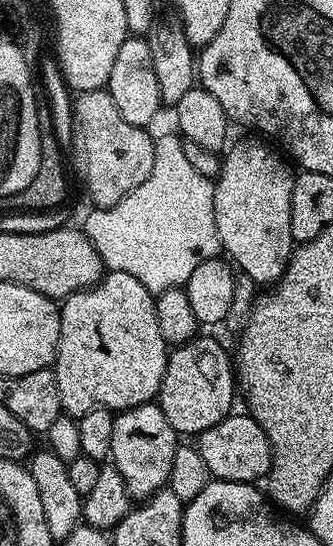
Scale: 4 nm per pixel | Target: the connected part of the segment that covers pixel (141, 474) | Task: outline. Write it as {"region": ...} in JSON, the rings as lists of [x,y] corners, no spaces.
{"region":[[[150,402],[134,408],[126,408],[115,415],[111,433],[109,460],[123,474],[127,490],[134,501],[141,502],[166,487],[171,474],[171,461],[179,443],[179,434],[167,422],[160,404]]]}

